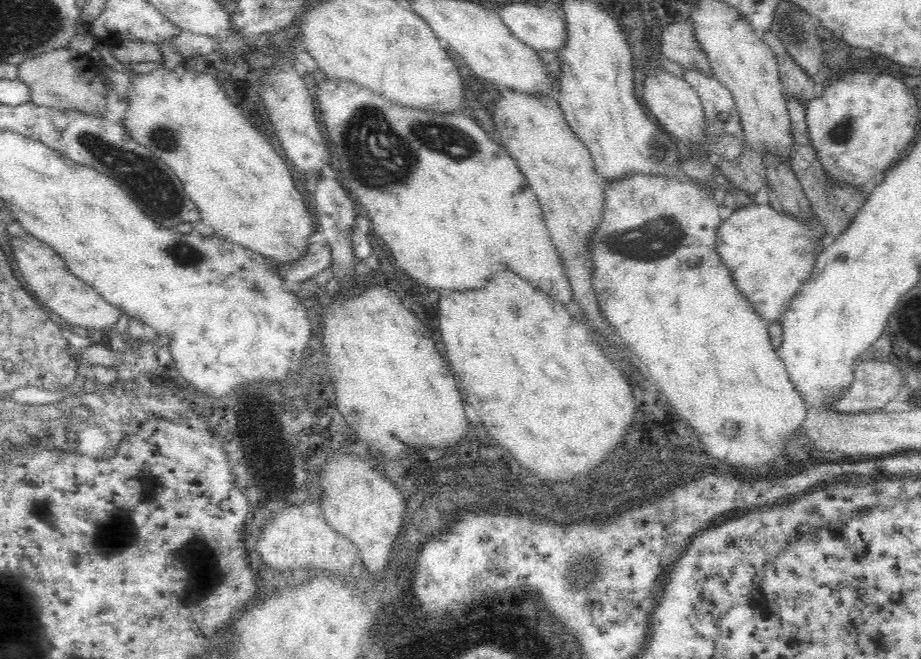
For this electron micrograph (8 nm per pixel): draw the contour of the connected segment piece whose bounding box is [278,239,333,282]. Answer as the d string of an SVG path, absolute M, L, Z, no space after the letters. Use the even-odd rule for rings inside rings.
M315 239L308 247L307 253L295 265L279 265L279 270L285 280L308 280L322 270L330 270L332 264L332 249L327 242Z

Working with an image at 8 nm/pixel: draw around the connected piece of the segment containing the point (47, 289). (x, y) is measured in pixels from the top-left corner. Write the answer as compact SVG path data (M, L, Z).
M28 234L24 238L14 238L12 248L14 248L18 270L22 278L26 280L22 286L32 296L36 296L36 300L46 310L56 312L60 318L64 318L72 326L82 326L88 330L108 330L122 316L122 311L118 307L104 301L91 286L72 274L64 259L44 241L39 241Z

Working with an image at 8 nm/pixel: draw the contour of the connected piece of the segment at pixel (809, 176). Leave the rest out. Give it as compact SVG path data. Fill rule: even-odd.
M787 95L786 97L788 97L787 107L795 140L795 149L791 152L792 172L800 181L804 194L811 202L811 207L815 212L818 222L822 223L825 227L824 230L828 241L834 240L842 233L845 233L847 228L850 228L850 224L856 220L856 215L866 202L869 194L866 194L862 187L844 185L844 182L841 182L841 180L833 180L833 176L826 171L826 167L818 159L817 150L811 145L810 133L807 132L806 109L804 105L798 99L794 99L794 97Z

